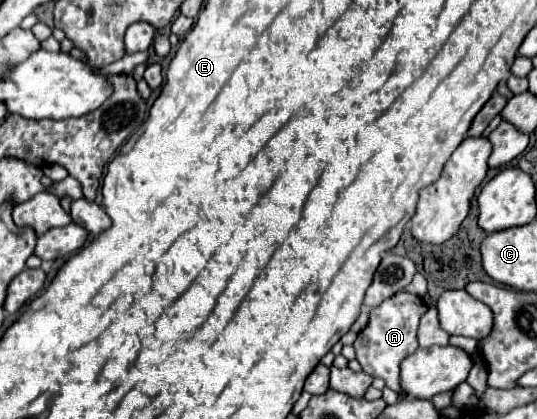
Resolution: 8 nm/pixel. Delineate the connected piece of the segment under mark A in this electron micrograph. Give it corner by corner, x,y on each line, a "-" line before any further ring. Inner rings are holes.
400,292
388,300
384,300
378,308
372,308
370,312
370,320
368,326
358,334
354,348
356,348
356,360
360,362
362,370
366,374
370,374
372,378
382,378
386,382
388,388
396,390
398,394
402,394
400,388
400,362
418,348
418,340
416,340
416,330
418,330
418,322
422,318
422,314
426,312
426,304
420,296
416,294
408,294
408,292

